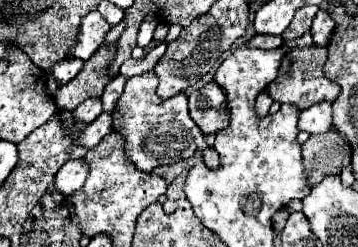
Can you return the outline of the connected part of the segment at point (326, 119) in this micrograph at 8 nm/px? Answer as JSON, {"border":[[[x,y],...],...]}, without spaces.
{"border":[[[315,103],[299,115],[299,129],[310,135],[323,134],[331,131],[332,127],[332,108],[329,103]]]}

